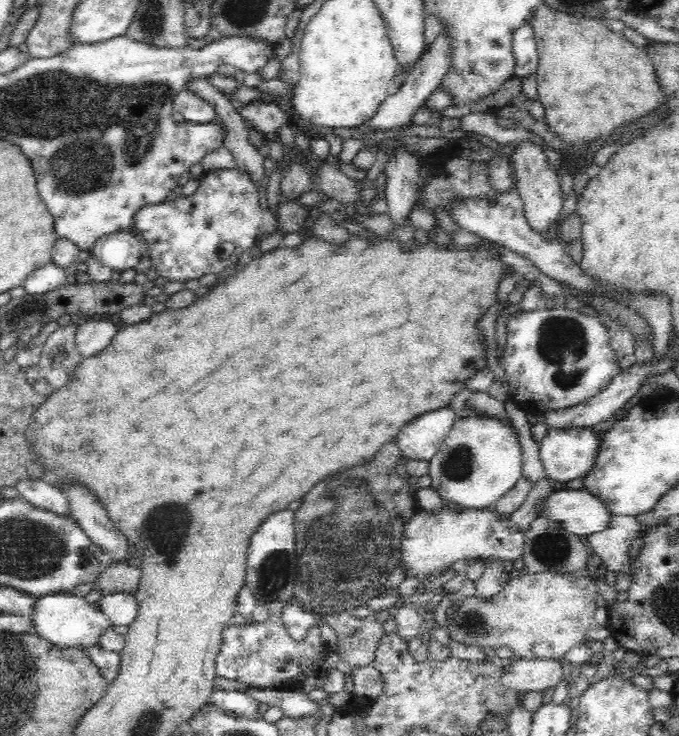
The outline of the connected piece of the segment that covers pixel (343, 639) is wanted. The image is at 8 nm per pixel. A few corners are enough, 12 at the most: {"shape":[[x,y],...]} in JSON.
{"shape":[[376,612],[326,617],[336,651],[352,667],[370,665],[386,634]]}

